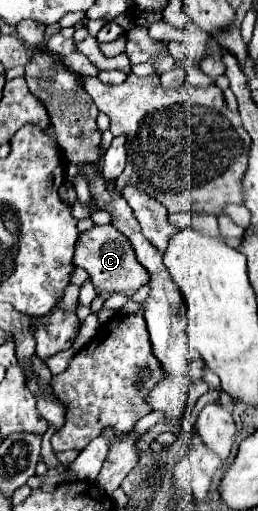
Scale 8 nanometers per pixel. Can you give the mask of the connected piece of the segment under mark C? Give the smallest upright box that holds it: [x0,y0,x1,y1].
[74,224,148,294]

